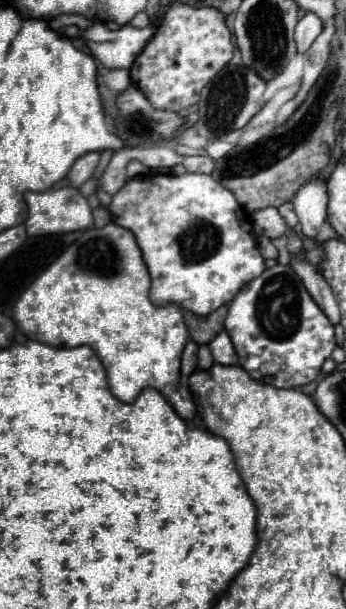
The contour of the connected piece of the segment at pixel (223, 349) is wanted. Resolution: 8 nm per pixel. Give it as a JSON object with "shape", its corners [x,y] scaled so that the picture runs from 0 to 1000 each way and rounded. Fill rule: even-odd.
{"shape":[[[642,544],[601,570],[607,570],[613,586],[618,586],[624,596],[636,596],[636,599],[682,599],[688,596],[676,567],[671,567],[671,560],[665,560],[653,544]]]}

